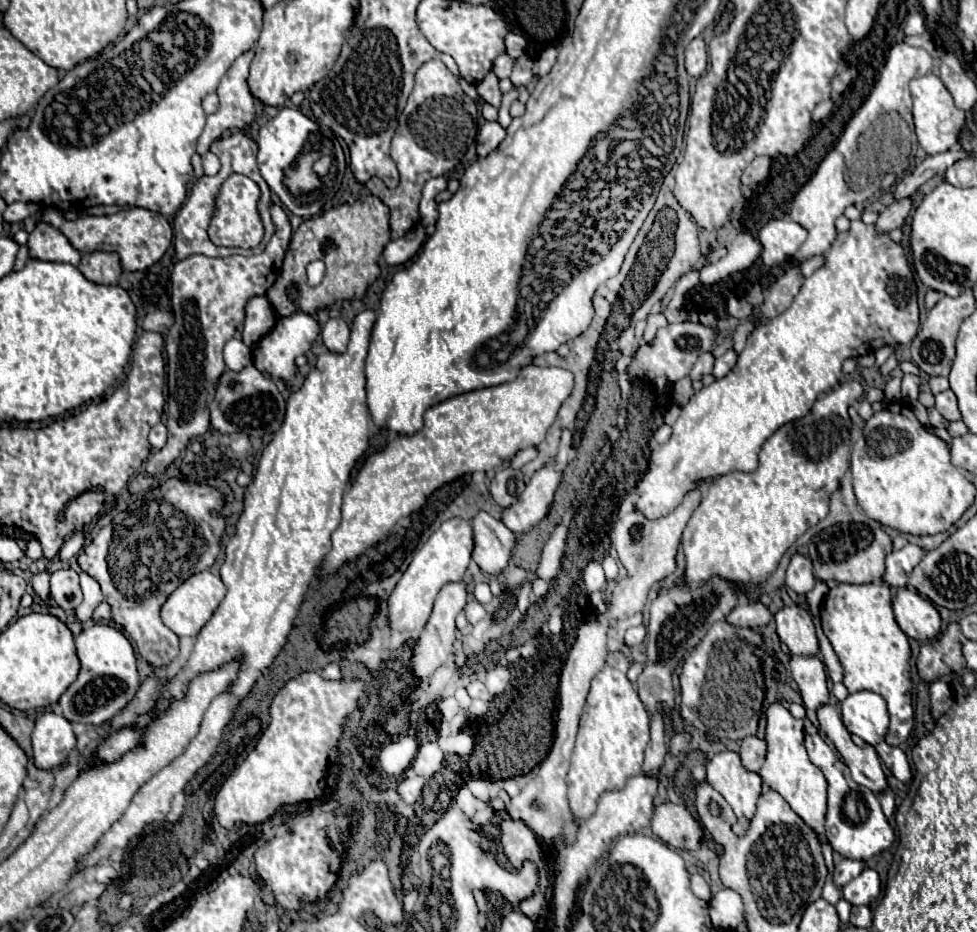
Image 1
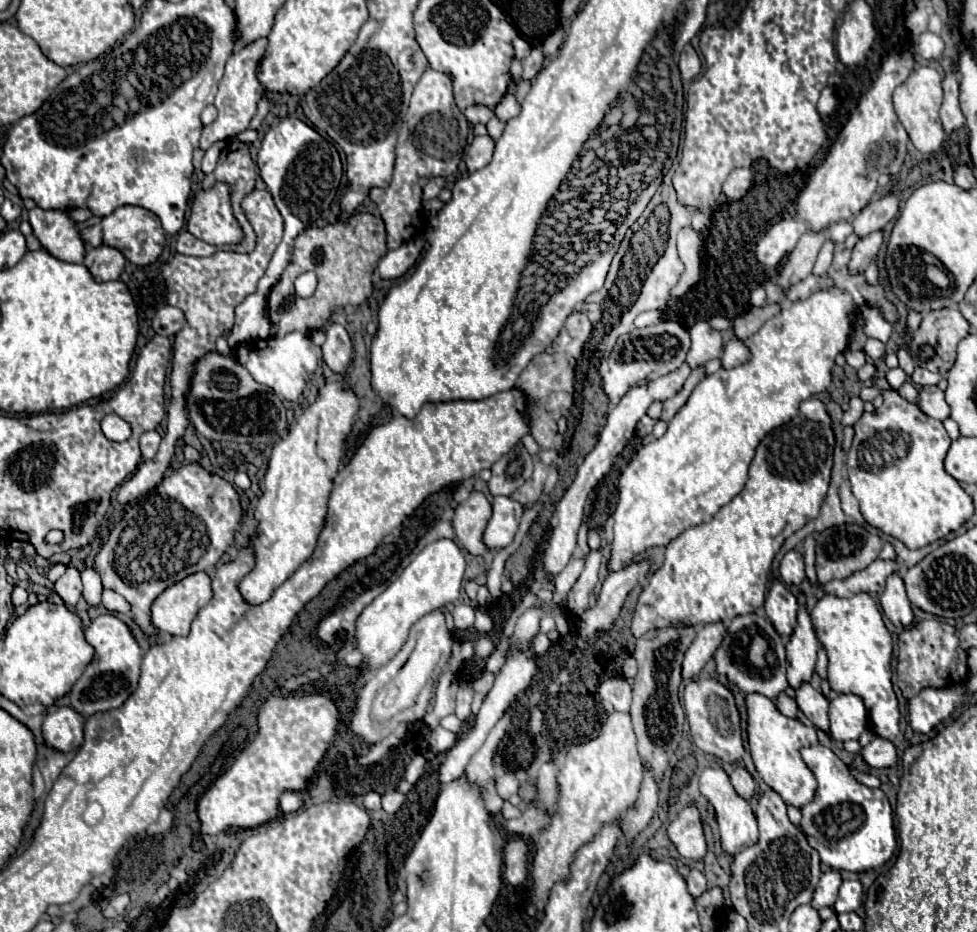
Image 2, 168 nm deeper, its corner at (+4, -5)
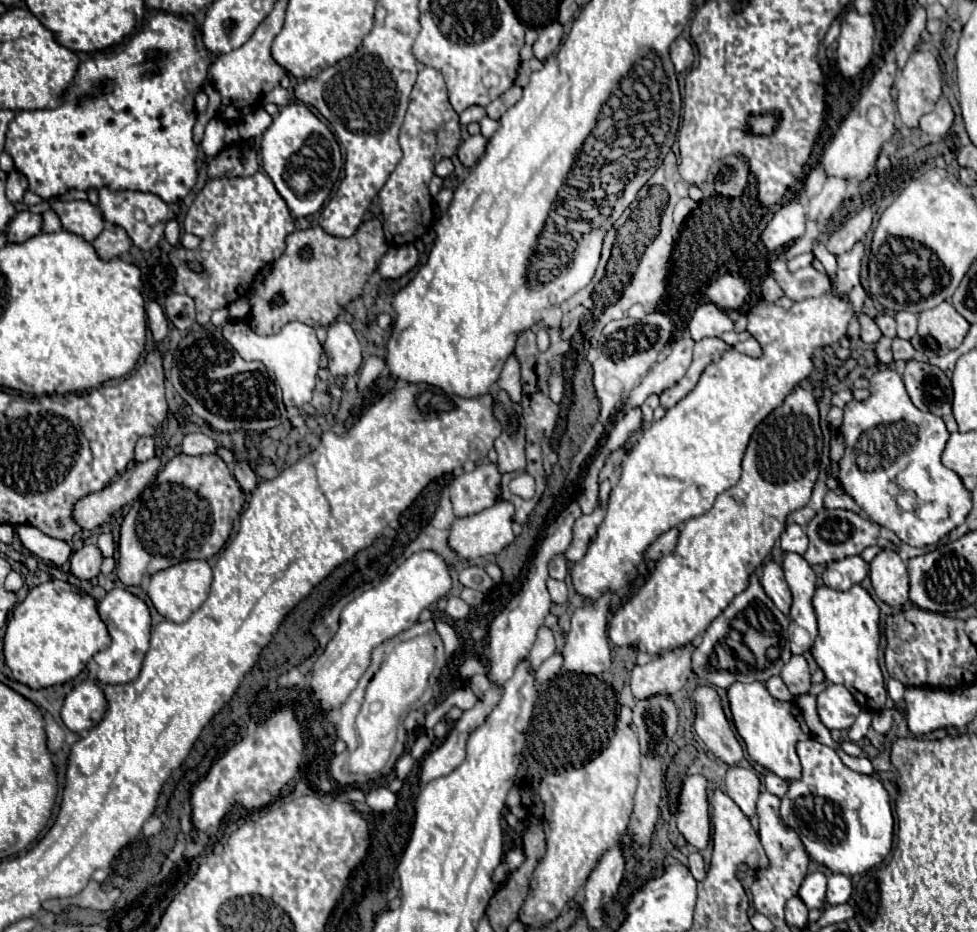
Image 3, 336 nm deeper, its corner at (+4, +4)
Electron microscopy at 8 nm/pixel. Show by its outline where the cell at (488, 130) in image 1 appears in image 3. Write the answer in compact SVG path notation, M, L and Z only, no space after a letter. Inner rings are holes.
M481 133L467 137L459 147L459 153L457 153L459 161L465 167L473 167L479 161L479 157L485 153L485 145L487 145L487 139L481 137Z

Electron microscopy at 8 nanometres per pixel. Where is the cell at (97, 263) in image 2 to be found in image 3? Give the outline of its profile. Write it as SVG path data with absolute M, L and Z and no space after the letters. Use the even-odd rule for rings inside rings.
M107 223L101 235L93 241L93 247L103 261L109 261L113 257L123 257L131 247L131 239L121 227Z

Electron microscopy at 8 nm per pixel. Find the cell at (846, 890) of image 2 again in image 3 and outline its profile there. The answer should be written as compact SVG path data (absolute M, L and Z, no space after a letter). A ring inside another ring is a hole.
M827 873L827 901L831 905L847 903L851 897L851 879L841 873Z

